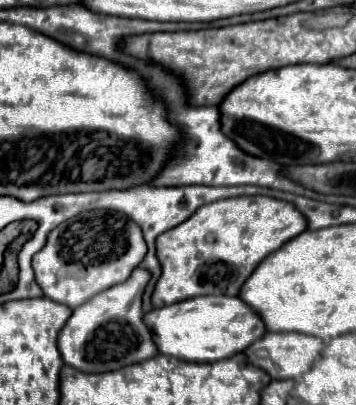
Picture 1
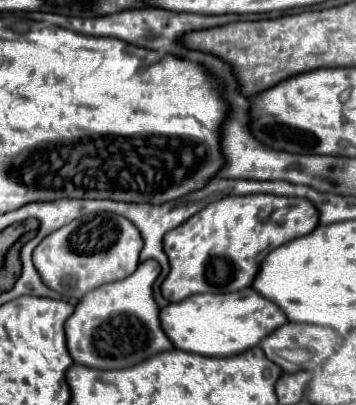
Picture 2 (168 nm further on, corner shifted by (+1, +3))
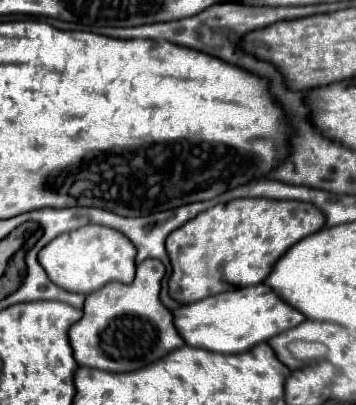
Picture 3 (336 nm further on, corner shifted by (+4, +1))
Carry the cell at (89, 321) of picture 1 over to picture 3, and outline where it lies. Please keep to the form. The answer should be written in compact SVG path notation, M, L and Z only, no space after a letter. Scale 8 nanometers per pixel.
M148 259L136 267L136 279L128 285L108 283L102 289L90 293L84 303L84 315L70 327L70 345L74 349L74 359L78 365L94 367L102 371L136 371L148 363L158 361L166 353L184 345L182 337L172 325L172 313L160 303L160 281L166 269L160 261Z

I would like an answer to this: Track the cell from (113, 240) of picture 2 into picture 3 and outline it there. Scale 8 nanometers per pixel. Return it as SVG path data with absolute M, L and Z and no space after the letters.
M90 223L52 239L38 253L38 263L44 267L48 279L54 285L70 293L88 295L110 281L130 283L134 279L134 257L136 257L136 247L128 241L128 237L124 237L124 233L112 227L104 225L100 227Z

